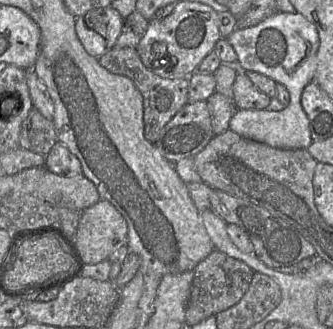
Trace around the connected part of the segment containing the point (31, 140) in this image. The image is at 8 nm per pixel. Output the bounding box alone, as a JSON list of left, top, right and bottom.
[20,107,57,155]

